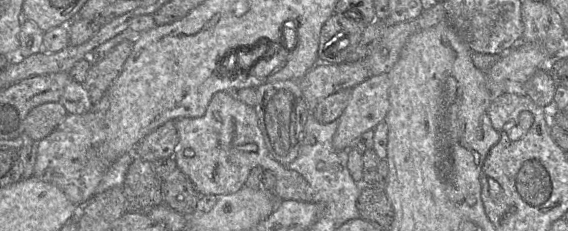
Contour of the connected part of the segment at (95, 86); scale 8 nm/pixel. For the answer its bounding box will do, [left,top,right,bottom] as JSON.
[83,41,133,106]

